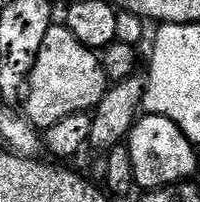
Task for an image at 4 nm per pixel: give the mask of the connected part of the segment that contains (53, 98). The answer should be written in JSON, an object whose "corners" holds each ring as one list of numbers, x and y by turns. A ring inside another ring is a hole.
{"corners":[[53,23,50,31,46,31,42,51,38,51,38,59,28,76,26,96,22,101,23,116,37,130,49,129,54,127,54,123,58,123,58,119,66,119,66,115,95,110,96,104,104,98,109,84,101,54,78,43,67,25]]}

